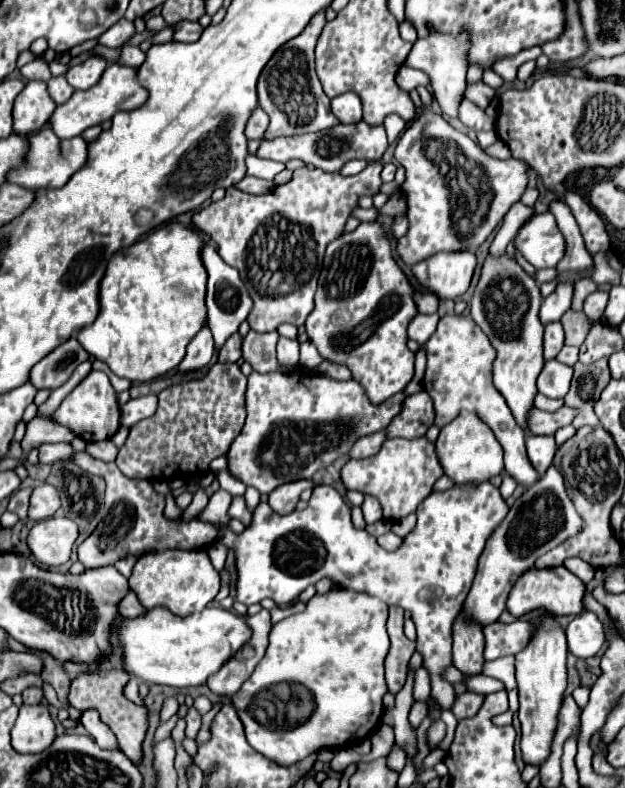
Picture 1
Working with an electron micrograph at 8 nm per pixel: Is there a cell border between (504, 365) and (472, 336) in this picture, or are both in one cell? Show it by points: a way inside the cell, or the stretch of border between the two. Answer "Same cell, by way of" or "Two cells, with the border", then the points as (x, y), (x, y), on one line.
Two cells, with the border (471, 317), (477, 323), (477, 326), (483, 329), (487, 338), (491, 341), (491, 346), (495, 349), (496, 356), (492, 367), (493, 381)

